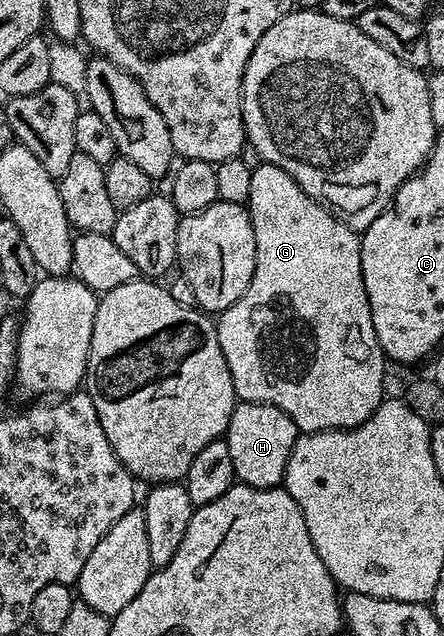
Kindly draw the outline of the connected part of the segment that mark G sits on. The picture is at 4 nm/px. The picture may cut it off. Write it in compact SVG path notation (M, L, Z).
M264 163L252 171L250 177L250 197L246 204L248 216L254 225L254 245L256 246L256 264L254 277L246 285L246 293L234 301L225 311L219 312L215 320L218 333L218 345L222 345L222 357L230 365L230 377L236 390L237 400L245 403L269 403L294 421L297 432L342 431L345 427L357 427L368 420L386 398L384 392L384 363L386 356L374 333L374 321L370 317L370 301L366 297L366 285L362 281L362 261L360 260L360 235L337 219L327 207L316 203L302 188L272 163Z

